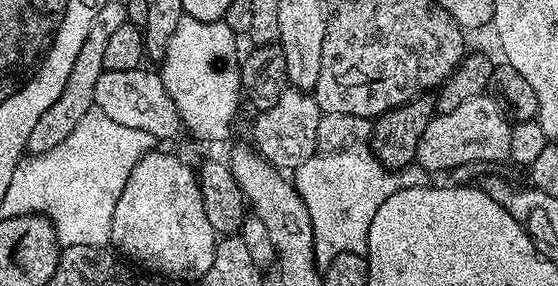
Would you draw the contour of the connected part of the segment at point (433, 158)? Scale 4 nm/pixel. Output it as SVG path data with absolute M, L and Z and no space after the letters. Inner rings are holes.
M485 94L462 102L450 114L437 114L426 126L422 142L418 142L416 164L429 174L451 173L453 168L466 168L476 164L496 164L510 157L512 124L499 100Z

